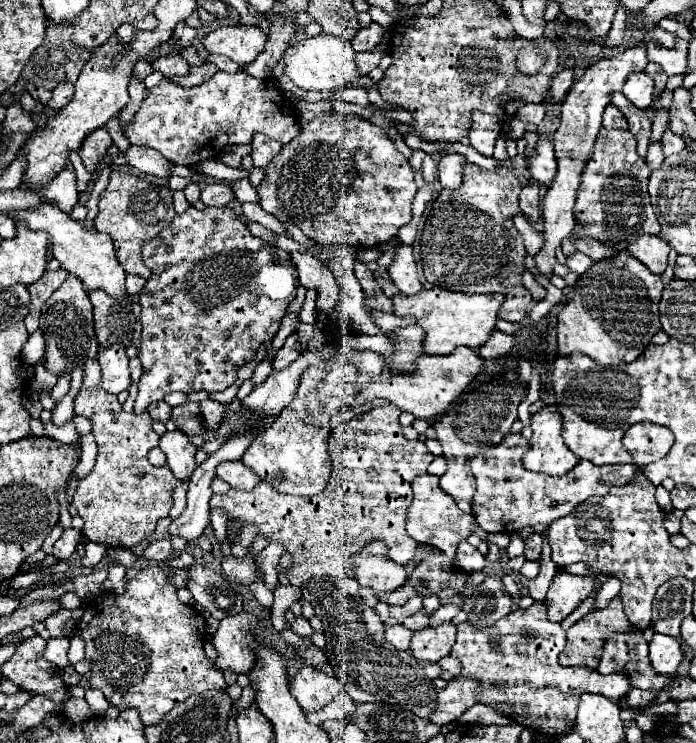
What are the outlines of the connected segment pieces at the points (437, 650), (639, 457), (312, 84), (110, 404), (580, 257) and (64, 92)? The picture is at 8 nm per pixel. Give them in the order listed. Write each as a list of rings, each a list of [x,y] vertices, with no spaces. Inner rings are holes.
[[[442,623],[438,627],[426,627],[414,633],[410,641],[410,651],[418,661],[436,663],[440,657],[448,655],[456,641],[456,625]]]
[[[648,421],[632,425],[622,439],[622,445],[634,459],[636,475],[644,475],[644,467],[648,463],[662,459],[670,451],[672,443],[674,443],[674,435],[670,429],[648,423]],[[638,471],[642,471],[642,473],[638,473]]]
[[[320,33],[316,37],[294,41],[284,51],[282,59],[284,59],[284,75],[296,87],[306,89],[306,91],[330,91],[330,89],[336,89],[336,87],[352,85],[358,79],[358,71],[356,71],[356,65],[354,65],[352,43],[344,41],[336,35]]]
[[[96,359],[84,363],[84,381],[74,397],[74,413],[92,421],[92,433],[98,443],[96,465],[80,481],[72,497],[72,505],[84,519],[82,535],[86,541],[104,547],[132,549],[154,533],[160,517],[168,517],[172,507],[172,489],[176,485],[176,477],[170,473],[168,465],[154,467],[146,457],[148,449],[158,445],[158,435],[152,429],[152,417],[148,413],[126,413],[116,395],[102,389],[100,365]]]
[[[576,251],[576,253],[572,253],[572,255],[568,257],[568,267],[570,267],[570,271],[574,271],[576,275],[586,273],[586,269],[588,269],[590,265],[592,265],[590,257],[586,257],[586,255],[580,253],[580,251]]]
[[[60,83],[60,85],[52,91],[52,97],[50,97],[50,101],[46,103],[46,107],[48,107],[48,109],[62,109],[62,107],[70,101],[72,95],[74,95],[72,83]]]

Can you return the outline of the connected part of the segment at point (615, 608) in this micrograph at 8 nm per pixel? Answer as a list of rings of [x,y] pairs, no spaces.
[[[620,595],[608,607],[596,609],[568,629],[568,643],[560,653],[560,665],[584,665],[596,669],[602,657],[602,645],[612,631],[630,631],[632,623],[622,611]]]

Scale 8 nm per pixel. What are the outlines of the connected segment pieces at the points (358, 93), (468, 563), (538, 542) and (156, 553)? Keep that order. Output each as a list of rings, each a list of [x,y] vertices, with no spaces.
[[[346,87],[336,93],[338,99],[344,99],[348,103],[358,103],[360,107],[370,107],[368,101],[368,87]]]
[[[461,541],[456,553],[456,561],[460,567],[470,573],[470,571],[482,571],[486,567],[486,558],[478,549],[467,541]]]
[[[532,533],[530,537],[526,537],[524,557],[526,557],[528,561],[542,563],[542,543],[544,543],[544,537],[542,537],[540,533]]]
[[[160,539],[160,541],[154,541],[146,547],[144,551],[144,559],[150,559],[150,561],[166,561],[174,555],[174,549],[170,545],[170,539]]]

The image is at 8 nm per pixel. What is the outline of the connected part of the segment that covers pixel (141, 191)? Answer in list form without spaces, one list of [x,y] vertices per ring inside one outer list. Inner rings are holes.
[[[114,169],[110,173],[110,183],[106,191],[100,195],[94,227],[112,237],[118,263],[126,273],[134,273],[148,279],[150,269],[142,263],[140,247],[144,241],[156,237],[172,221],[172,217],[174,217],[174,205],[172,205],[172,191],[168,187],[154,185],[138,175],[130,175]]]

